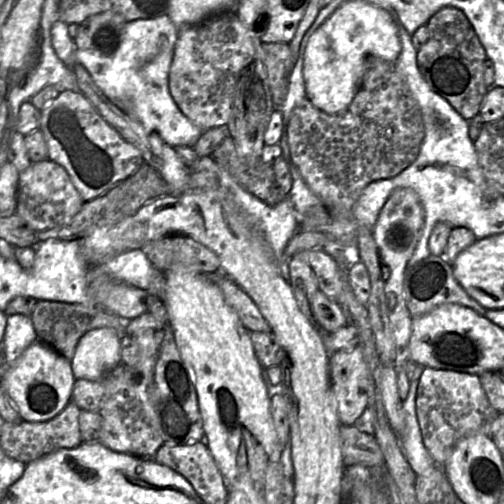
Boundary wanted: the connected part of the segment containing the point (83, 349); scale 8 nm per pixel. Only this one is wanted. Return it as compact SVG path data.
M112 328L87 332L71 360L74 377L97 381L118 366L121 363L121 337Z

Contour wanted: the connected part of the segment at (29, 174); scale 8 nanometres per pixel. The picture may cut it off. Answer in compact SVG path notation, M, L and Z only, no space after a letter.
M34 161L19 173L15 213L37 232L68 224L84 203L65 168L54 161Z

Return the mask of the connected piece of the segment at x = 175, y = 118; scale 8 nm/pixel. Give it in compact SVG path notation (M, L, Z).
M168 15L126 23L119 48L112 56L91 49L76 49L68 25L57 20L51 28L52 46L68 66L80 65L91 76L105 98L136 119L146 130L156 132L172 147L193 147L205 131L194 125L180 110L169 91L169 72L179 29Z

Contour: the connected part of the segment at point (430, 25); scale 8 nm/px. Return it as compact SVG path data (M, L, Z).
M443 7L426 24L429 37L417 51L420 73L432 91L443 97L467 121L479 114L488 87L484 81L486 51L467 16L455 7Z

